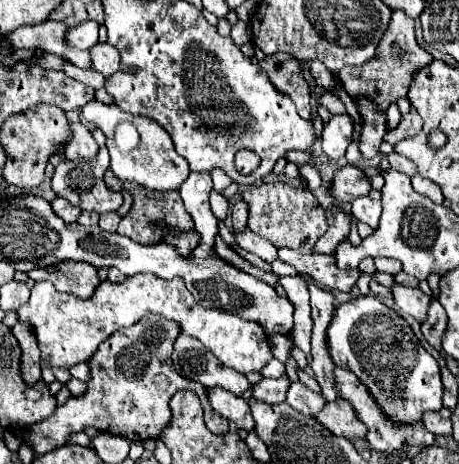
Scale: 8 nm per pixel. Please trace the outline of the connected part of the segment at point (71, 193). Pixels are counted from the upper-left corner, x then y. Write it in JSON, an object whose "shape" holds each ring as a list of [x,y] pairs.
{"shape":[[[101,147],[97,159],[83,159],[83,161],[61,161],[55,167],[53,173],[53,191],[59,197],[65,197],[69,203],[81,207],[83,211],[95,211],[95,213],[107,213],[117,211],[123,203],[123,197],[119,193],[113,193],[105,187],[103,173],[109,167],[109,153],[105,147]]]}

